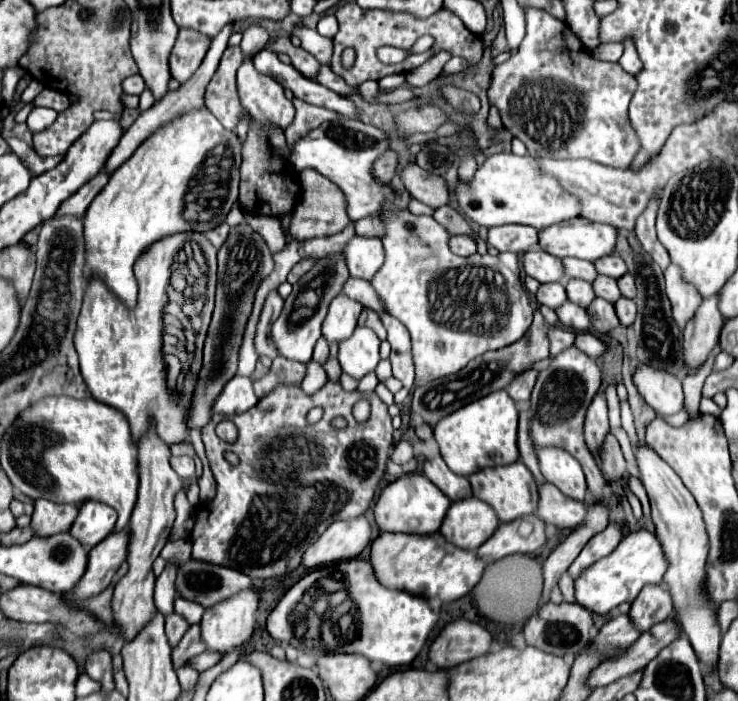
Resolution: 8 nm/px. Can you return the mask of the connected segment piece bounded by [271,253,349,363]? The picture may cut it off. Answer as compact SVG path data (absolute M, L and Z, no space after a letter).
M335 253L317 259L315 265L293 285L291 295L285 299L283 313L273 323L273 331L271 331L279 355L301 363L307 363L311 359L313 347L321 337L321 323L327 315L329 303L333 301L333 297L337 297L343 291L347 279L349 279L349 271L347 271L347 263L343 263L343 253Z

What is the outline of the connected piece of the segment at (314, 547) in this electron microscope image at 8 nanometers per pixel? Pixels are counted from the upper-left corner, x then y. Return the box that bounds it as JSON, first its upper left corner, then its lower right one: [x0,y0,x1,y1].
[301,515,371,569]

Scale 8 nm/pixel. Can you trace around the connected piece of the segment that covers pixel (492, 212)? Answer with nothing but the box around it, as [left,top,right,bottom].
[457,153,579,229]

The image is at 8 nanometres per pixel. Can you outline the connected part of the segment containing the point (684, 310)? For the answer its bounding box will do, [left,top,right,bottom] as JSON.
[665,265,701,329]

